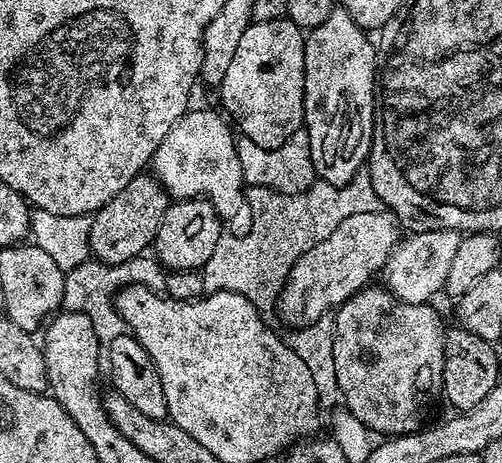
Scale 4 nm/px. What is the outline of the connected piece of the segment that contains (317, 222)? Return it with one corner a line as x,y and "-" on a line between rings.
317,183
304,193
276,193
261,185
251,186
247,195
248,206
252,208
252,225
247,233
221,236
220,245
214,247
214,255
210,255
202,270
205,290
208,293
217,293
219,289
234,291
238,295
246,295
246,299
250,299
258,307
275,306
292,268
302,254
318,247
318,243
322,243
326,235
330,235
330,231
334,231
334,227
338,227
338,223
342,223
350,215
381,211
382,205
376,194
370,191
367,197
360,197
363,190
360,187
350,187
347,193
341,193
335,185

